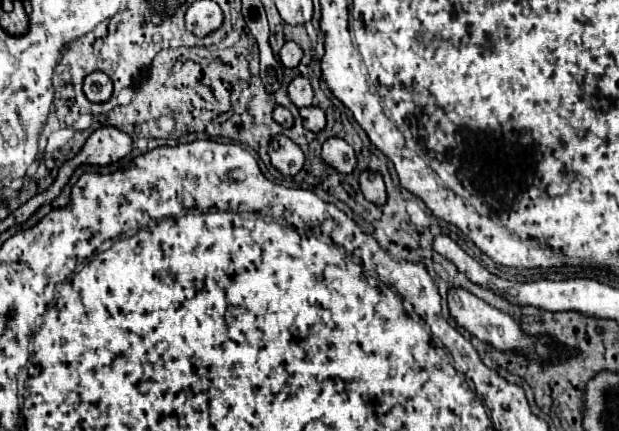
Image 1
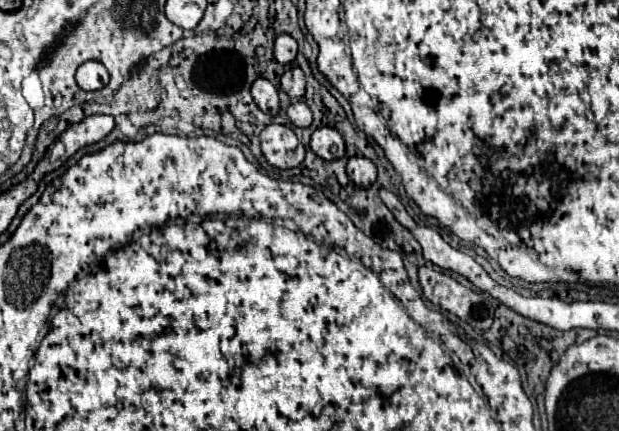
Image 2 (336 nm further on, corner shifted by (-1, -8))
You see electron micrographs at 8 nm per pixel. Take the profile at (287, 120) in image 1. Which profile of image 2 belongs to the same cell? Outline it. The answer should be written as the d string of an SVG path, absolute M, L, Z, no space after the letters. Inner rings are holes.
M257 78L253 88L251 88L253 100L255 104L269 116L277 116L279 114L279 98L277 98L277 90L275 86L265 80L265 78Z

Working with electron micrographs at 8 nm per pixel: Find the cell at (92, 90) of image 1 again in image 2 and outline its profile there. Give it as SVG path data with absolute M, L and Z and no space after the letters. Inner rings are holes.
M89 60L77 68L77 84L85 92L97 92L109 84L109 72L101 62Z

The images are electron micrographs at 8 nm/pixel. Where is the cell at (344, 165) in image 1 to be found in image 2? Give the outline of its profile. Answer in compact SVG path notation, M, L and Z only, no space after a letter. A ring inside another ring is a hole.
M317 128L309 146L323 160L339 160L345 156L345 142L335 128Z

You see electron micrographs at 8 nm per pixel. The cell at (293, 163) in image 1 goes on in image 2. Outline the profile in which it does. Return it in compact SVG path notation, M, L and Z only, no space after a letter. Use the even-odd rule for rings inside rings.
M269 124L261 132L261 150L267 162L279 170L295 168L305 158L305 146L295 132L283 124Z

